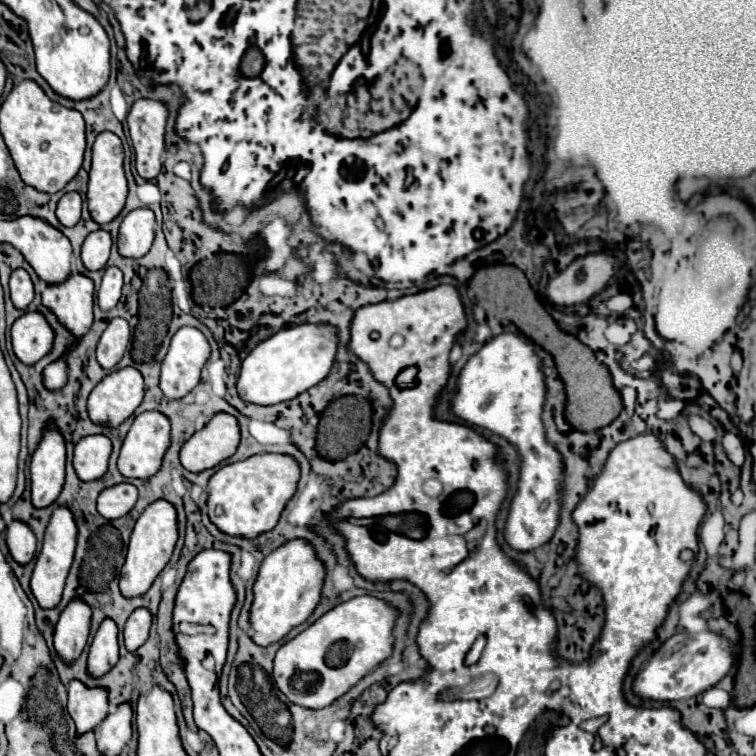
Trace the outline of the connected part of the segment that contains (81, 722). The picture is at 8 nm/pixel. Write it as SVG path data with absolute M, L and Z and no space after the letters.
M79 680L69 682L67 686L67 712L75 722L75 734L93 732L99 722L109 714L107 690L105 688L87 688Z

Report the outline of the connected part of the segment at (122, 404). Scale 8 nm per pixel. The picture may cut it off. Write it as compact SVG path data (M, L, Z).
M127 366L107 374L87 398L87 412L91 422L117 428L143 400L143 376Z

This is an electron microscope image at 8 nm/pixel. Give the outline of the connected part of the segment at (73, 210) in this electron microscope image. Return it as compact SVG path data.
M69 192L57 202L55 216L59 218L61 226L71 228L71 226L75 226L81 220L81 208L83 208L81 196L77 192Z

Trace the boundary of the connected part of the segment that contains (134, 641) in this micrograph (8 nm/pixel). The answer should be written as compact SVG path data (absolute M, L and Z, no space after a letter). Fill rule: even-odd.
M139 608L131 614L131 618L127 618L125 628L123 628L123 640L125 640L125 648L129 652L135 652L147 640L151 620L153 618L147 608Z

